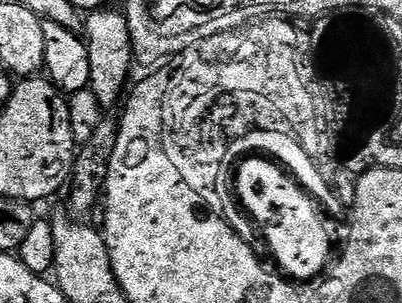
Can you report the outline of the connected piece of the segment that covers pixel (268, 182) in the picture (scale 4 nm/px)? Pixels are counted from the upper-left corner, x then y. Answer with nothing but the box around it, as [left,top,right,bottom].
[239,164,330,282]

